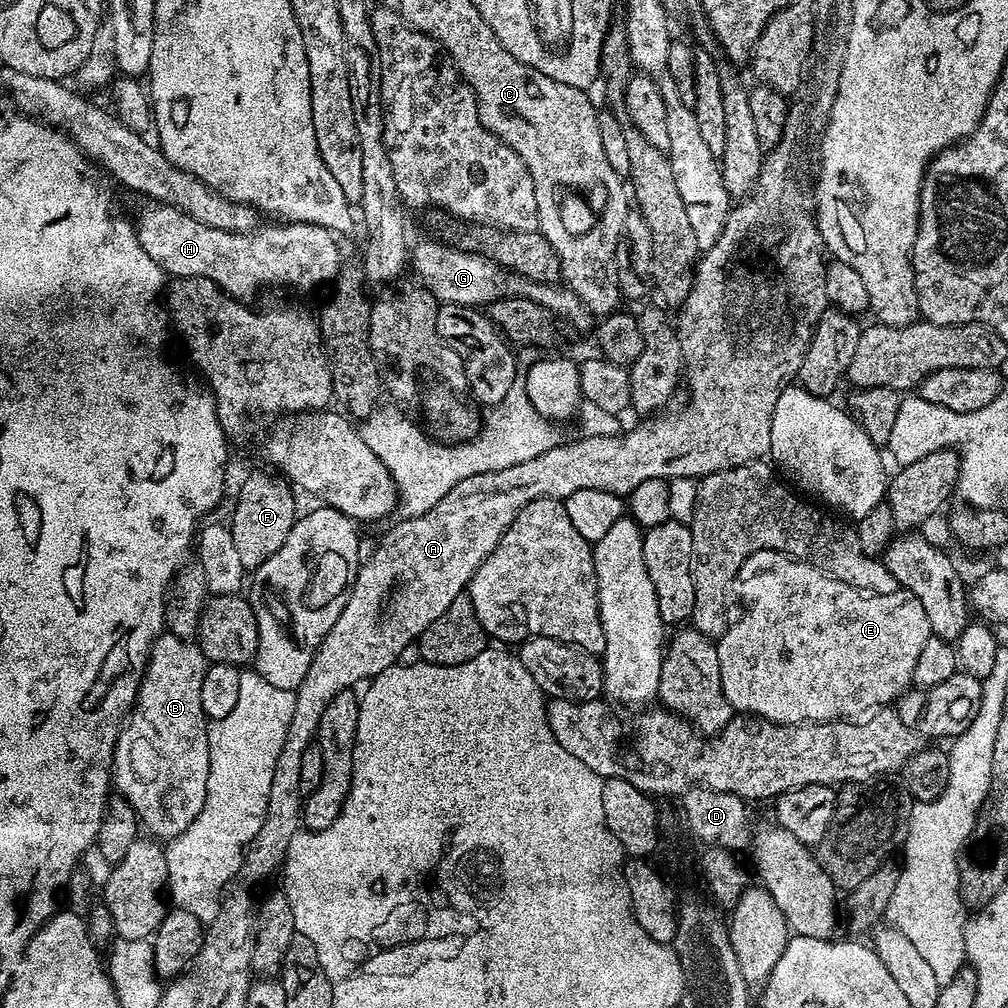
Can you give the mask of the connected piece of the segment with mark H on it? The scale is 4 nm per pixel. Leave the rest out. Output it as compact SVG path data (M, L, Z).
M144 202L137 210L136 218L134 217L136 237L142 250L146 250L146 254L150 254L150 258L154 258L154 262L158 262L169 277L201 276L214 282L220 291L227 292L233 298L248 298L244 296L258 291L259 288L268 288L271 284L281 284L284 288L297 288L300 292L308 292L319 284L327 285L335 281L342 267L342 259L340 260L340 248L336 245L337 237L331 227L287 222L276 222L271 226L273 228L261 227L250 232L218 230L214 226L206 226L206 222L198 222L198 218L178 210L173 204L159 202Z

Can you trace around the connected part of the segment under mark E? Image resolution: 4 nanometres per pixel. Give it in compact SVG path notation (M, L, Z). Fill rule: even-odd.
M762 550L750 554L746 562L738 570L736 579L730 585L730 596L740 607L740 613L727 621L724 633L718 637L716 644L718 654L718 670L721 671L722 694L726 702L737 713L747 714L762 720L769 720L775 724L807 724L809 722L827 722L830 720L846 720L860 718L873 710L879 710L891 705L908 691L912 684L914 666L917 665L919 651L926 645L928 637L932 635L926 614L922 610L922 602L914 598L914 594L906 591L891 592L873 596L859 592L841 580L835 580L827 572L807 564L805 560L794 560L783 552Z

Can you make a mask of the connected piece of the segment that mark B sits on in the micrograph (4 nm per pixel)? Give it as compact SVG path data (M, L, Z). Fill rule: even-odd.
M165 631L156 637L152 642L152 649L148 652L148 665L144 668L144 676L140 679L140 689L136 695L136 702L131 712L128 713L120 733L118 734L118 742L114 746L114 754L112 755L112 782L115 791L119 795L128 800L133 806L137 814L139 823L149 828L151 835L156 838L175 838L181 836L194 822L194 818L198 818L198 814L202 810L202 806L206 802L206 782L210 778L210 742L208 741L208 725L210 719L204 713L202 706L202 684L206 678L210 662L200 652L199 647L195 643L189 642L187 639L180 639L174 633Z

